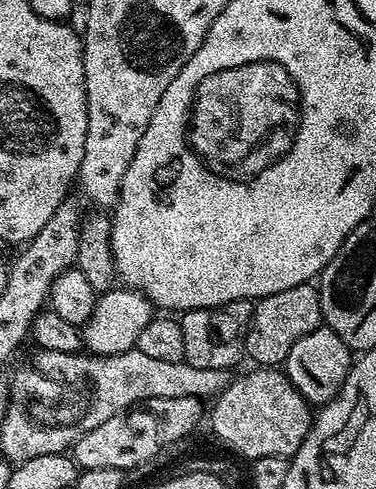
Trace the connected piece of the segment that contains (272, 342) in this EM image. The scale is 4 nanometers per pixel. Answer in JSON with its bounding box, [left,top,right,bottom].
[245,283,322,366]

